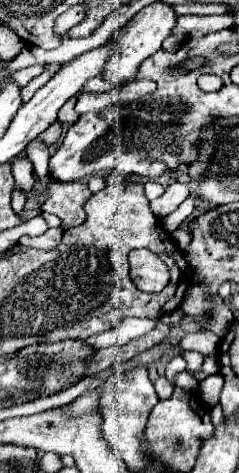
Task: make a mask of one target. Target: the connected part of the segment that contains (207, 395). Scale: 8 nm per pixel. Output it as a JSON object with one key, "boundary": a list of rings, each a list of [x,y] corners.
{"boundary":[[[213,374],[213,376],[209,376],[209,378],[205,378],[205,380],[201,382],[201,386],[199,386],[201,398],[213,408],[213,406],[217,404],[217,398],[219,398],[221,388],[223,388],[223,378],[221,378],[221,374]]]}

